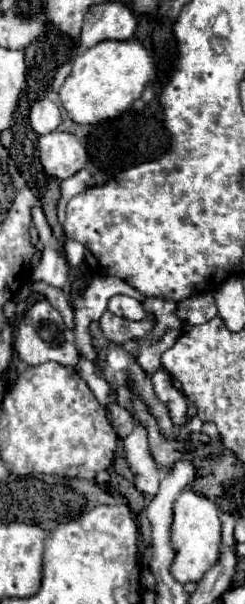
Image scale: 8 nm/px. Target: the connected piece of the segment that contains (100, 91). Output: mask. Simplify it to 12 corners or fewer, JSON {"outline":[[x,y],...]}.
{"outline":[[139,41],[79,53],[59,89],[73,123],[123,115],[155,79]]}

